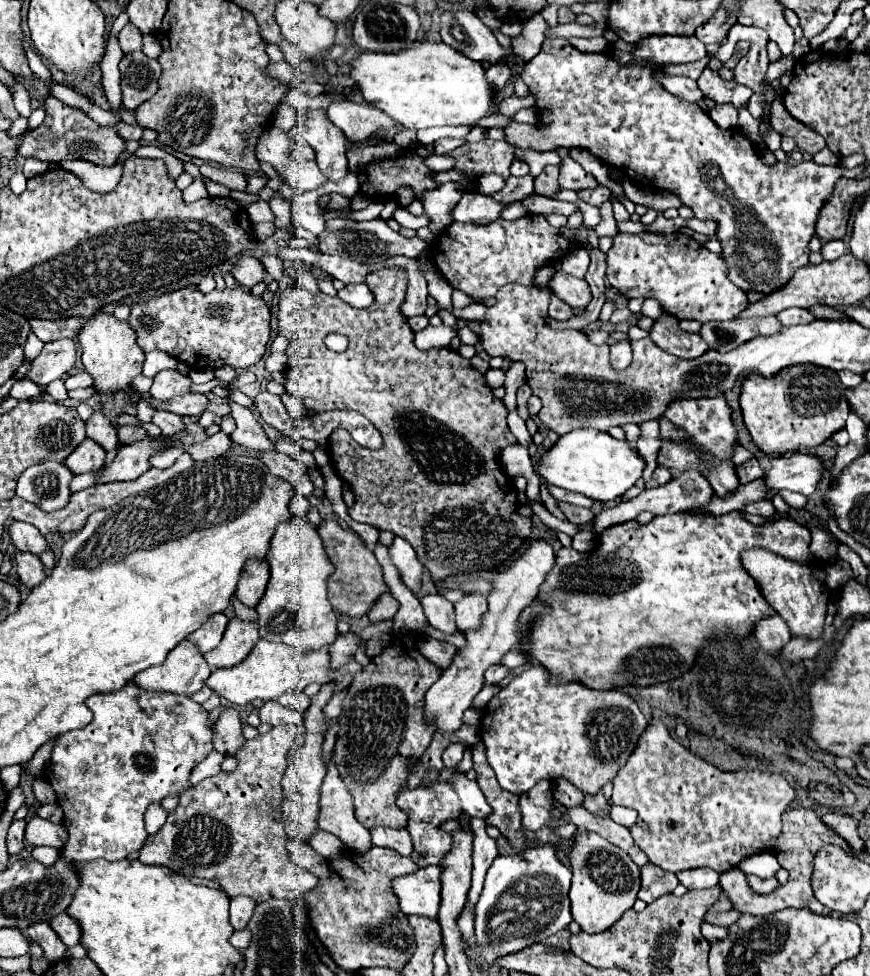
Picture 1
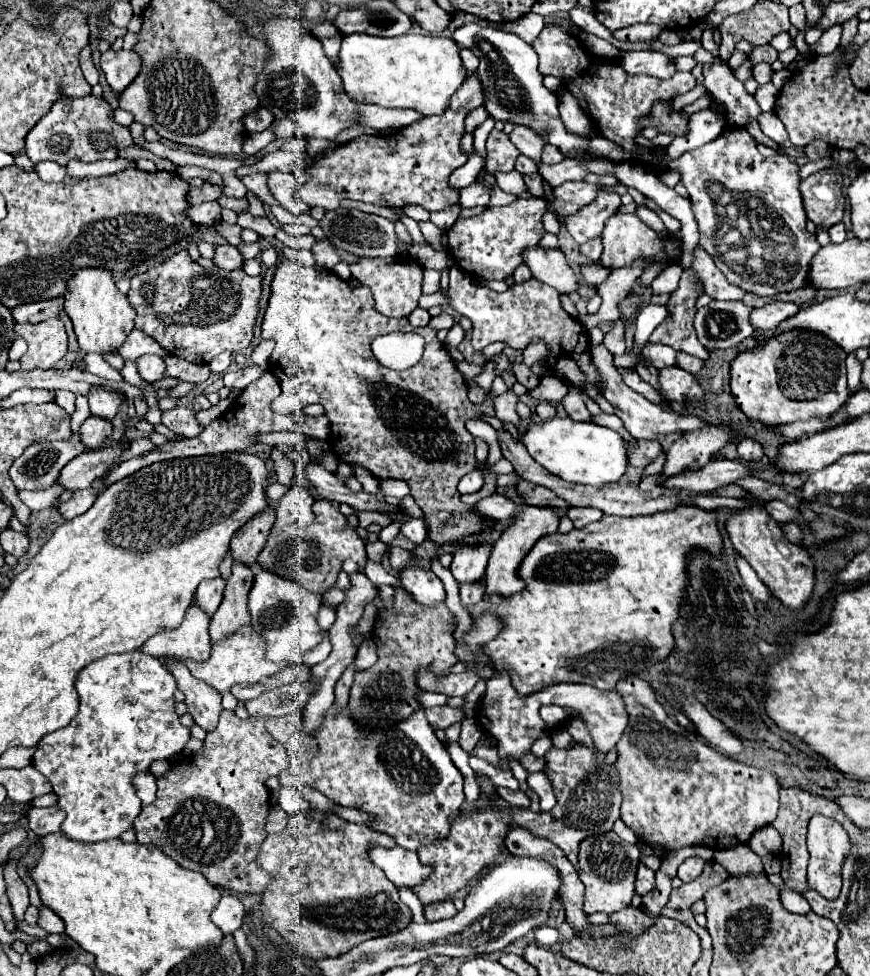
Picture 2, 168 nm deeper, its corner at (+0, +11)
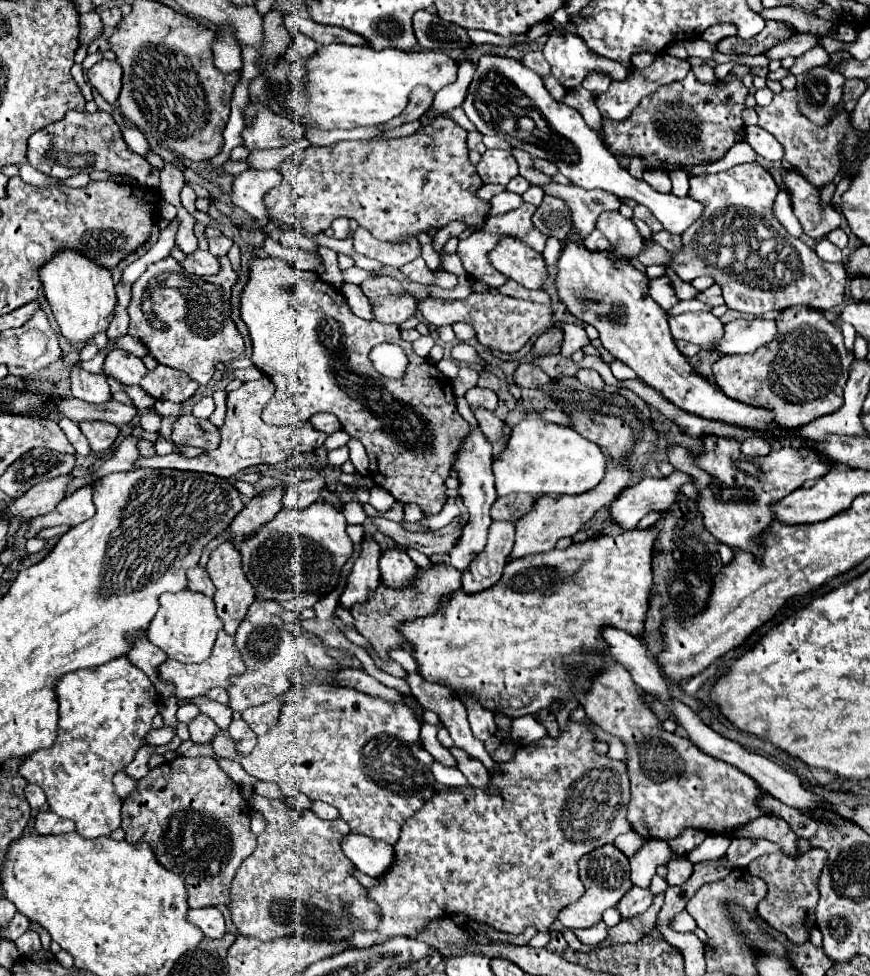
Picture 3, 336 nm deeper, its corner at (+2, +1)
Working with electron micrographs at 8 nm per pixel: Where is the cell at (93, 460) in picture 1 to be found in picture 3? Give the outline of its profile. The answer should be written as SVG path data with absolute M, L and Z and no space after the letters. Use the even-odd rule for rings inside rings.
M83 421L83 423L79 423L79 429L87 437L93 453L107 451L119 435L119 427L103 423L103 421Z

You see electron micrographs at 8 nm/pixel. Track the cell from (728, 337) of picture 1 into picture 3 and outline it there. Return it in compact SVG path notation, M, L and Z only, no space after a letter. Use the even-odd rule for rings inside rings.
M681 313L669 319L669 327L675 339L689 341L707 351L715 349L725 329L723 321L713 313Z

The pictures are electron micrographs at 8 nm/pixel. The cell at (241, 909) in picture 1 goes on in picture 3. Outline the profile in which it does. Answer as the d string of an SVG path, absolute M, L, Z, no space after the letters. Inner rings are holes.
M203 907L203 909L191 909L187 913L187 919L197 925L205 937L209 939L221 939L227 929L225 929L225 917L217 907Z

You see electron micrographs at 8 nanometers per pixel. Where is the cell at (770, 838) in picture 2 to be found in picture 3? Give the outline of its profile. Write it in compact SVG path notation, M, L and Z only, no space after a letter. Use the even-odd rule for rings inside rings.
M813 847L797 859L791 859L783 853L773 853L773 855L763 855L761 859L755 859L747 867L751 875L761 877L769 887L769 893L759 903L757 911L773 929L777 929L777 931L783 929L783 933L793 943L809 939L809 933L805 933L805 913L815 911L815 905L819 901L819 877L821 877L821 871L823 871L827 859L829 859L829 853L825 849Z

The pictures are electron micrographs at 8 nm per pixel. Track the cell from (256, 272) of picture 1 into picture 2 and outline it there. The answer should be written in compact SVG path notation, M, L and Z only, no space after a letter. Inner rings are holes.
M217 245L215 247L215 255L213 255L213 263L217 265L217 267L221 267L221 269L229 269L229 271L233 271L233 269L241 269L241 265L243 265L243 255L239 253L239 249L237 247L233 247L233 245Z

